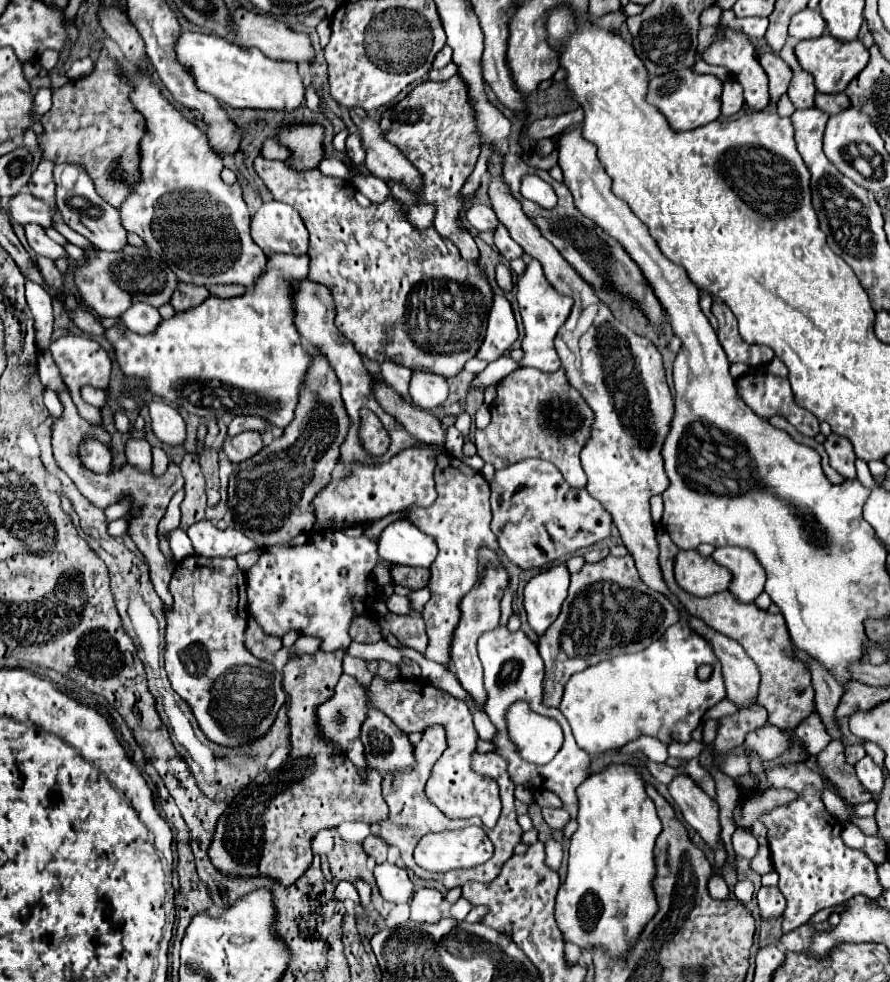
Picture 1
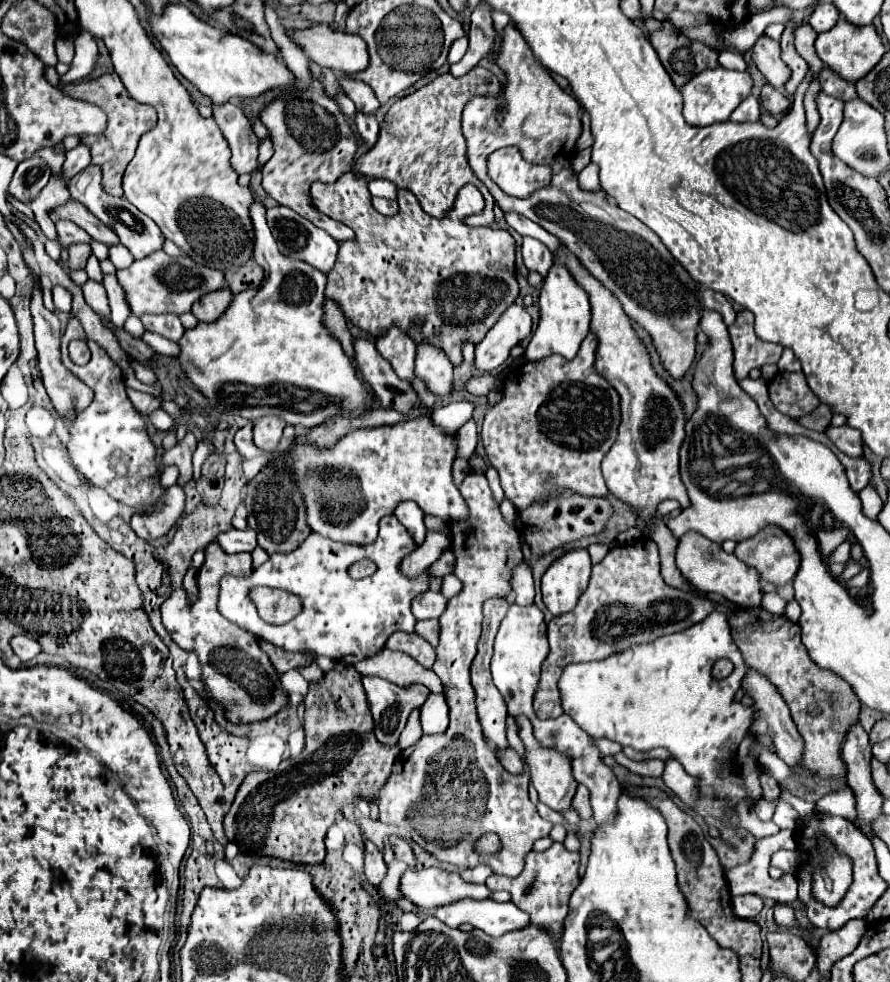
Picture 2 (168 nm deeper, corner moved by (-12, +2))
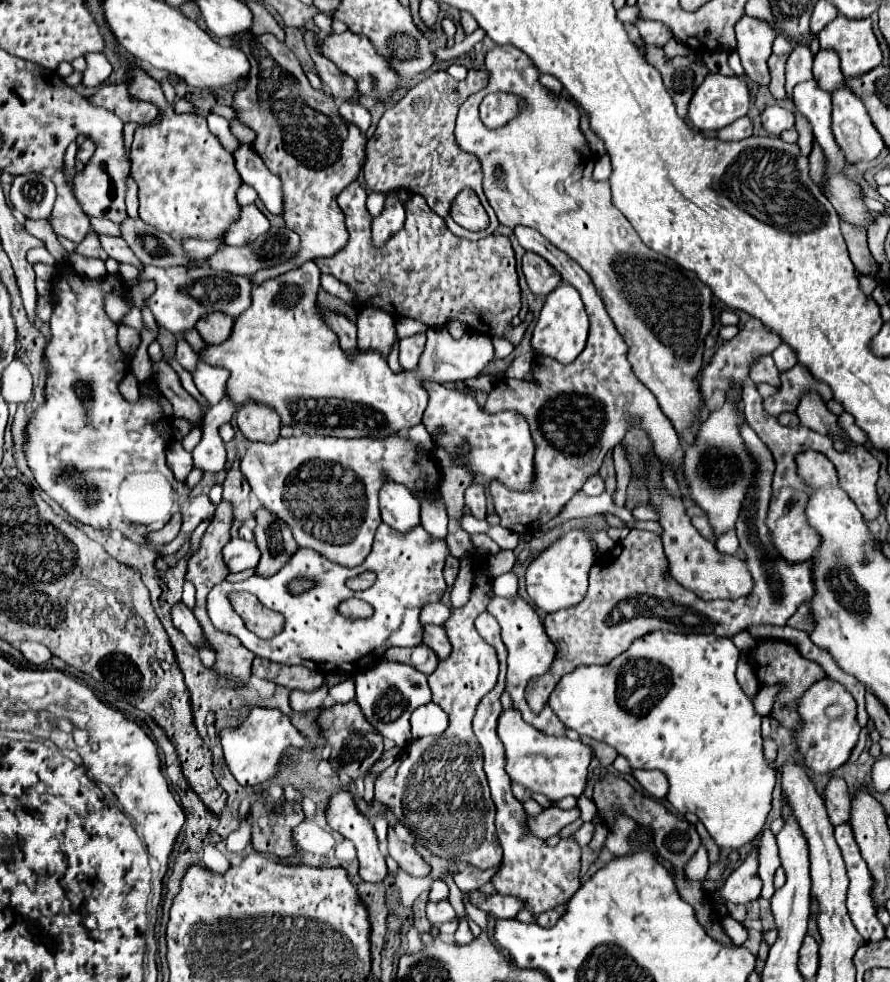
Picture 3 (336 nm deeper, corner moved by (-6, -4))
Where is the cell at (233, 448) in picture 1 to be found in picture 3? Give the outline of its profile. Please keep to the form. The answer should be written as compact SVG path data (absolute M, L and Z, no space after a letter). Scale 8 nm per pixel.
M245 401L237 411L237 425L249 441L277 441L281 419L269 405L259 405L255 401Z

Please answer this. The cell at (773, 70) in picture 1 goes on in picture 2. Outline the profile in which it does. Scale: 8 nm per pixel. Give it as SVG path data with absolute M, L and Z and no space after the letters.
M761 35L753 45L753 61L765 75L765 79L777 89L783 87L791 77L791 69L785 63L781 63L779 41L773 41L765 35Z

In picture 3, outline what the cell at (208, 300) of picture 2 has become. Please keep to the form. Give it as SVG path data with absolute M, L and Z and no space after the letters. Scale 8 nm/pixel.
M211 313L197 323L197 331L207 345L219 345L221 341L229 339L233 323L231 317L227 317L225 313Z

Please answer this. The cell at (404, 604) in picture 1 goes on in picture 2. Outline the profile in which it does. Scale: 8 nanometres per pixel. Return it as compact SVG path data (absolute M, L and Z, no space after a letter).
M423 591L411 601L411 611L417 619L437 619L445 609L447 599L437 591Z

